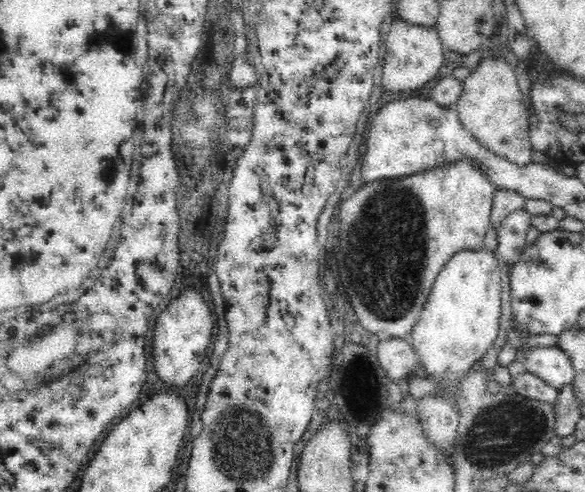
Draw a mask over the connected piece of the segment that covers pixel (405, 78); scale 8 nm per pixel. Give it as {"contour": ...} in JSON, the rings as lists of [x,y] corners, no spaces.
{"contour":[[[397,17],[390,26],[392,28],[390,28],[388,36],[386,36],[382,90],[384,92],[412,94],[418,88],[424,88],[432,78],[436,78],[436,74],[438,74],[447,53],[441,45],[436,30],[425,30],[421,26],[411,26],[411,24],[401,22]]]}

